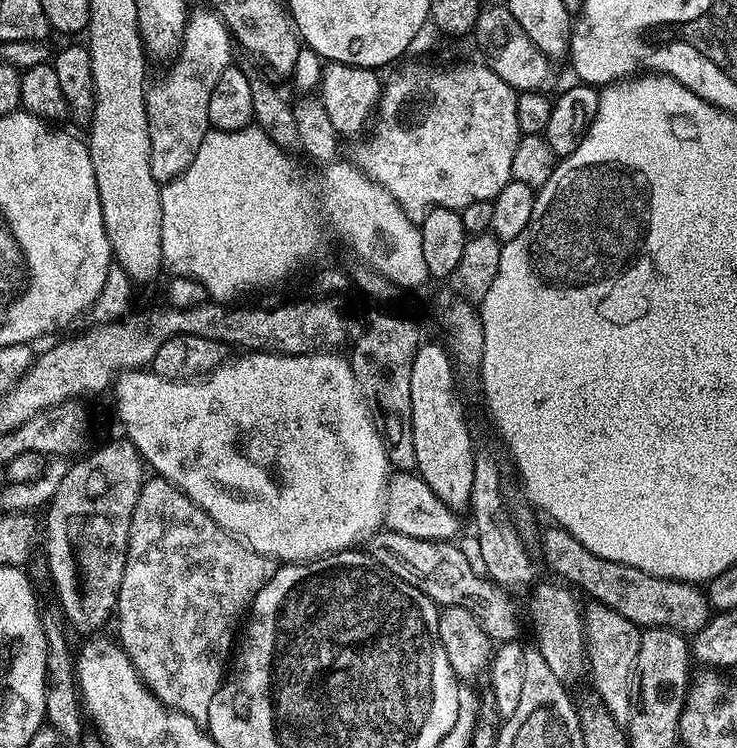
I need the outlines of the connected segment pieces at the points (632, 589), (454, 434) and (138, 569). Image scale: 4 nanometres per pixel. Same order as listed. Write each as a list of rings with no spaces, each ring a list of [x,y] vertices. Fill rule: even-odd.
[[[548,526],[544,532],[544,560],[552,572],[557,572],[561,581],[569,585],[576,585],[586,593],[592,595],[591,599],[605,604],[610,610],[618,610],[622,618],[634,622],[644,628],[672,628],[675,632],[695,634],[705,628],[710,619],[710,605],[705,589],[700,584],[689,584],[687,580],[671,580],[654,574],[646,574],[646,570],[638,570],[634,566],[626,566],[622,562],[610,562],[582,546],[578,538],[574,538],[565,528]]]
[[[421,343],[414,354],[414,370],[410,370],[410,406],[412,407],[412,433],[414,434],[415,471],[453,510],[468,508],[470,486],[474,486],[472,436],[464,421],[464,408],[456,393],[456,380],[452,377],[453,357],[449,349],[440,344]]]
[[[163,478],[145,479],[132,515],[128,557],[120,592],[116,596],[114,620],[120,623],[120,647],[130,658],[144,685],[167,708],[186,714],[195,724],[207,725],[210,698],[214,698],[224,681],[238,629],[251,609],[254,598],[276,573],[277,567],[273,557],[256,552],[214,522],[210,514],[203,512],[171,481]]]

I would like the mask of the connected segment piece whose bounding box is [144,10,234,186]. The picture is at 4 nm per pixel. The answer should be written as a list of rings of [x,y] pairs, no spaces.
[[[211,10],[193,11],[184,27],[180,52],[171,61],[172,69],[161,84],[147,89],[144,101],[150,134],[150,174],[163,186],[176,180],[194,162],[202,138],[210,131],[208,111],[213,92],[222,70],[233,63],[233,39],[227,25]]]

